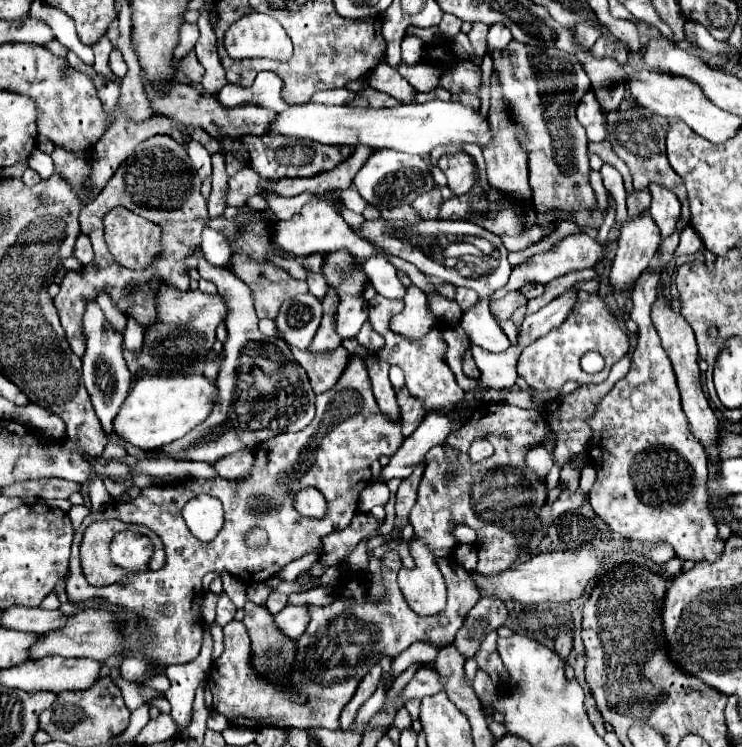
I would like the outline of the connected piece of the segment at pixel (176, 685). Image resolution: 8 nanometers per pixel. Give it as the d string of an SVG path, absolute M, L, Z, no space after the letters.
M209 625L203 627L203 647L197 659L185 663L185 665L171 665L165 667L163 673L169 677L171 687L165 693L165 699L171 703L171 715L175 723L181 725L181 731L187 729L187 723L191 721L191 705L195 697L195 689L201 681L207 679L209 669L213 665L213 637L209 633Z

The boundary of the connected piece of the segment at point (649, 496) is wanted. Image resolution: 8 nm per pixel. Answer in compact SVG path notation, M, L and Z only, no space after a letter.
M659 253L651 259L649 267L643 271L639 281L631 291L633 311L631 319L639 327L639 343L631 355L629 373L615 383L615 387L603 397L597 405L595 415L589 425L593 429L593 441L589 445L589 459L597 469L595 487L589 491L589 503L593 511L619 535L627 539L637 539L645 543L661 543L667 541L673 545L675 553L681 559L691 561L715 561L721 557L725 549L725 539L721 539L717 531L717 521L709 509L709 493L707 493L707 467L709 459L703 445L691 435L687 417L681 409L679 389L675 383L675 373L667 353L661 347L659 335L651 323L651 305L657 299L657 285L661 279L663 263L659 261Z

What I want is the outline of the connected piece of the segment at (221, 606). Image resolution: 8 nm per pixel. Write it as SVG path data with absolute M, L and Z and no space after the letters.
M221 593L221 597L219 597L219 603L217 603L217 623L221 625L221 627L225 627L233 617L235 617L235 611L237 611L237 607L231 603L231 599L225 595L225 593Z

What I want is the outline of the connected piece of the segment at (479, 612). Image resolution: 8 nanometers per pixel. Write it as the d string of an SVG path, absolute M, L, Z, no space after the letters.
M479 599L477 605L468 613L453 645L461 651L461 655L465 659L473 657L477 653L481 641L491 631L497 631L505 623L507 615L509 615L509 611L501 601Z

